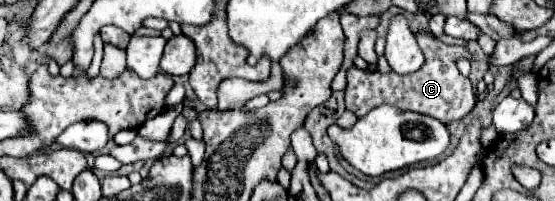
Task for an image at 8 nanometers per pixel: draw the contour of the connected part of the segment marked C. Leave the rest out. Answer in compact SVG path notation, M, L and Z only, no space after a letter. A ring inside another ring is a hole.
M421 30L414 36L425 55L425 64L421 66L421 70L407 76L401 76L395 72L381 74L381 72L369 72L369 70L359 70L359 68L351 68L347 72L345 104L347 104L347 110L351 110L357 118L363 118L369 110L381 104L391 104L401 110L421 112L421 114L441 120L443 124L449 124L451 120L459 120L473 110L475 94L473 94L471 80L463 76L455 66L457 58L461 56L471 58L469 52L463 50L461 46L447 46L445 42L435 38L429 30Z

